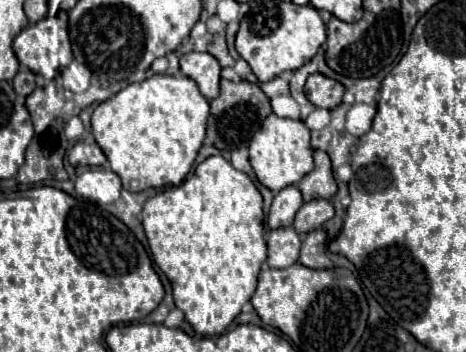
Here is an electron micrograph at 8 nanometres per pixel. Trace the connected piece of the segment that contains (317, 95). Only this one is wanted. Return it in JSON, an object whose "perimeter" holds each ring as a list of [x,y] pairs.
{"perimeter":[[[311,74],[305,84],[305,92],[307,92],[309,102],[315,104],[317,108],[333,110],[335,106],[341,104],[345,86],[333,78],[323,76],[323,74]]]}

